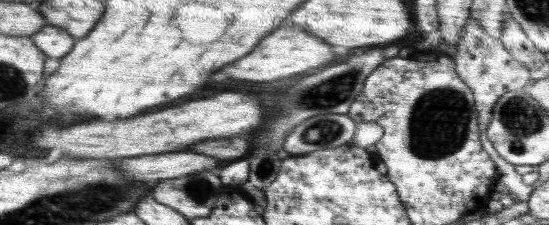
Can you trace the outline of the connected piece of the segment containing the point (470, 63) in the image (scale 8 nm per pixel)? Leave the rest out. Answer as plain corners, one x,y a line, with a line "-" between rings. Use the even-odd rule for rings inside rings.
469,19
468,24
464,26
463,35
456,47
457,52
451,58
456,62
459,77
475,95
477,113
479,113
478,127
481,134
487,131
488,125
492,123
492,111
496,107
497,100
507,92
523,90
530,81
530,72
523,64
513,59
499,39
488,37
480,23
473,19

